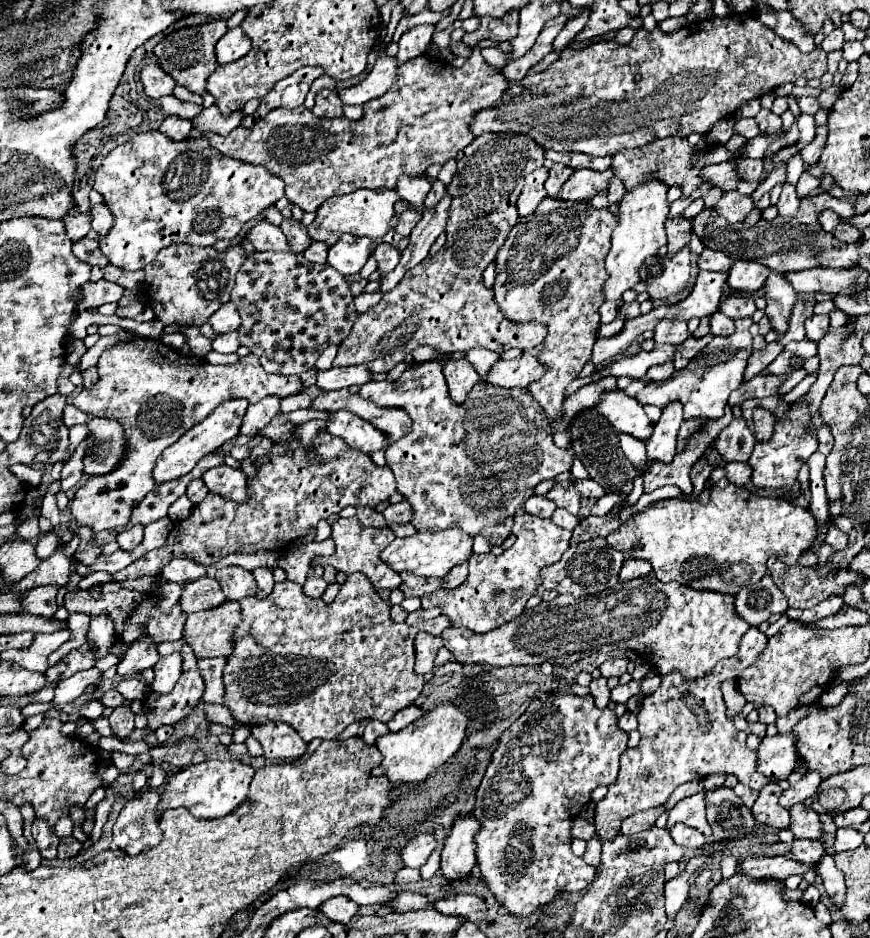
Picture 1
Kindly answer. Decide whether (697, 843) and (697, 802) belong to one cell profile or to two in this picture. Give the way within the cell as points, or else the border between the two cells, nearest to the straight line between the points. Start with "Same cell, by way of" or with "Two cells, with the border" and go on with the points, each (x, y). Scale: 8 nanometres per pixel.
Two cells, with the border (668, 828), (673, 827), (675, 823), (684, 823), (689, 827), (702, 831), (708, 840)

